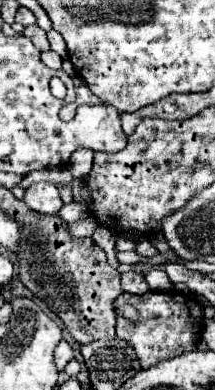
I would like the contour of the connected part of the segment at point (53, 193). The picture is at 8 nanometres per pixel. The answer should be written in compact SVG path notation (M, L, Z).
M33 183L25 189L25 197L23 203L37 211L37 213L45 213L45 215L57 215L59 209L63 207L63 201L59 197L59 191L53 183Z

